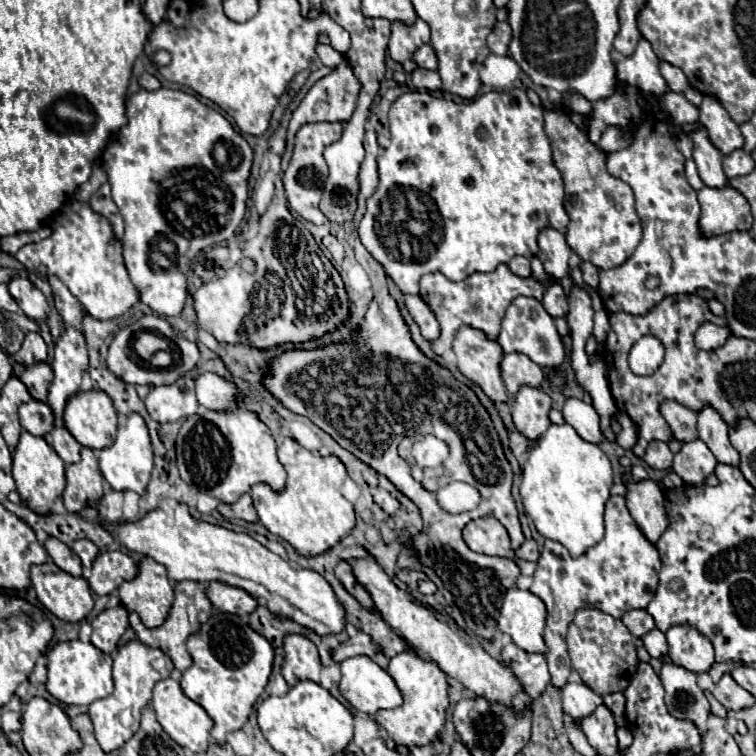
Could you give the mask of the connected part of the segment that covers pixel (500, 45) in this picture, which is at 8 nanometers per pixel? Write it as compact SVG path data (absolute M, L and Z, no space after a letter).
M496 23L488 35L488 49L494 55L508 55L508 43L512 39L512 29L508 23Z

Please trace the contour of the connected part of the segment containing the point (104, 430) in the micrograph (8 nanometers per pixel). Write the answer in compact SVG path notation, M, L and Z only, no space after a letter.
M96 389L78 391L66 403L64 425L80 445L94 451L108 447L118 429L112 399Z

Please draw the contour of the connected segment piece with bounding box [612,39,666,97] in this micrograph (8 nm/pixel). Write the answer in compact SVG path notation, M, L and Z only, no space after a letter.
M640 39L636 51L630 55L630 57L622 57L620 53L614 53L612 55L614 59L614 65L616 65L616 77L620 83L626 83L626 85L636 85L644 95L662 95L666 93L666 81L664 77L660 75L660 59L656 57L656 53L652 51L650 43L646 39Z

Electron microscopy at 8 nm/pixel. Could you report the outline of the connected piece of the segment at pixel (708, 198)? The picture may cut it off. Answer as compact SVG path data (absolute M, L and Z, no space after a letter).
M704 185L698 191L698 201L702 207L698 229L704 237L716 237L730 231L746 231L752 227L748 201L732 185L724 185L718 191Z

